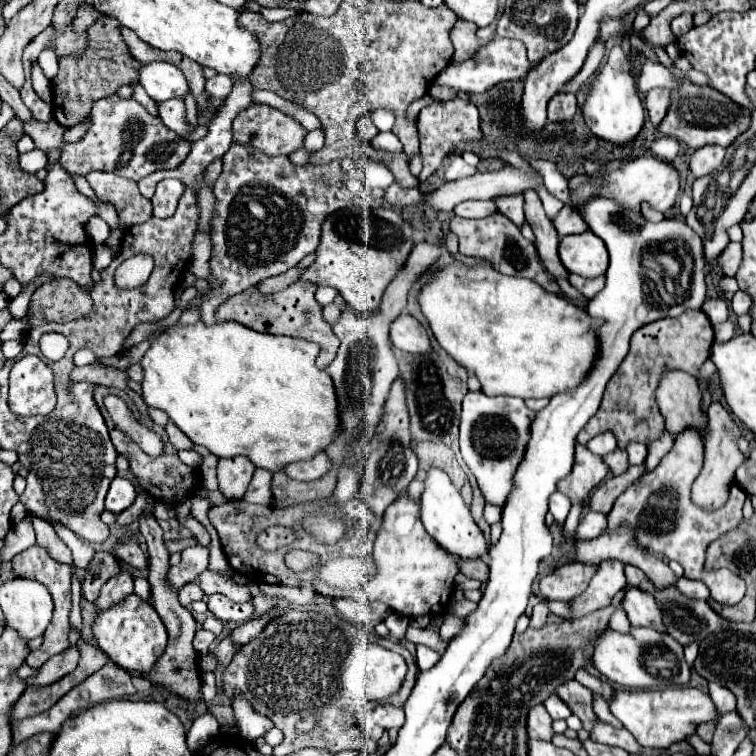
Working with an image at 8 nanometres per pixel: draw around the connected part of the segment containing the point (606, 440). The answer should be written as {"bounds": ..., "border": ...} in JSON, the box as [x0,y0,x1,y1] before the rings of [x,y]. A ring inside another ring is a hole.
{"bounds":[586,433,616,457],"border":[[[602,433],[602,435],[594,437],[594,439],[590,439],[590,441],[586,443],[586,447],[588,447],[588,451],[592,451],[594,455],[604,457],[606,453],[612,453],[612,451],[616,449],[616,439],[614,439],[614,435],[610,435],[610,433]]]}

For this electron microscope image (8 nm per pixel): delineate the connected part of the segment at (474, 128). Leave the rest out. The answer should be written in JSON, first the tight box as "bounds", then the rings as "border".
{"bounds":[416,97,482,181],"border":[[[454,97],[450,101],[438,99],[436,103],[422,107],[416,125],[420,133],[420,155],[422,155],[420,181],[426,181],[442,165],[442,159],[454,153],[460,145],[474,145],[482,141],[478,109],[470,101],[464,101],[460,97]]]}

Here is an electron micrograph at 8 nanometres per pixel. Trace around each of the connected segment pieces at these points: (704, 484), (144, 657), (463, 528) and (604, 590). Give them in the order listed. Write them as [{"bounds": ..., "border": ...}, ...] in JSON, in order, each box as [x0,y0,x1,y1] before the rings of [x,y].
[{"bounds":[692,401,746,511],"border":[[[718,401],[708,407],[708,429],[710,431],[704,439],[704,467],[692,485],[692,503],[706,511],[716,511],[728,501],[728,491],[734,485],[734,471],[744,463],[746,457],[736,447],[740,429],[734,423],[732,415]]]},{"bounds":[92,593,168,675],"border":[[[134,593],[130,597],[126,597],[126,601],[122,601],[120,605],[110,607],[108,611],[98,611],[94,625],[92,625],[94,637],[100,645],[100,649],[122,669],[144,675],[150,673],[156,665],[156,661],[160,659],[160,655],[166,649],[168,643],[168,633],[166,627],[162,623],[162,619],[158,617],[158,613],[154,611],[154,607],[150,603],[144,603],[140,597],[136,597]]]},{"bounds":[422,469,488,559],"border":[[[428,469],[424,479],[424,493],[422,493],[422,525],[428,531],[430,537],[434,537],[446,551],[462,557],[462,559],[480,559],[488,553],[488,543],[476,521],[472,519],[472,513],[468,505],[462,501],[458,489],[450,483],[448,475],[444,471]]]},{"bounds":[570,561,626,621],"border":[[[602,561],[598,575],[590,581],[588,589],[570,601],[570,621],[582,619],[596,609],[604,609],[612,603],[614,595],[626,587],[624,563],[622,561]]]}]

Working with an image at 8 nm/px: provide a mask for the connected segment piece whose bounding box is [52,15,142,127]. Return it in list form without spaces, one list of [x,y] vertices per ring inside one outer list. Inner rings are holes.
[[[98,17],[88,29],[88,49],[82,57],[68,57],[60,61],[60,71],[52,81],[52,115],[62,127],[82,123],[98,99],[114,95],[122,85],[138,83],[138,71],[142,65],[130,55],[120,29],[122,25],[116,17]]]

